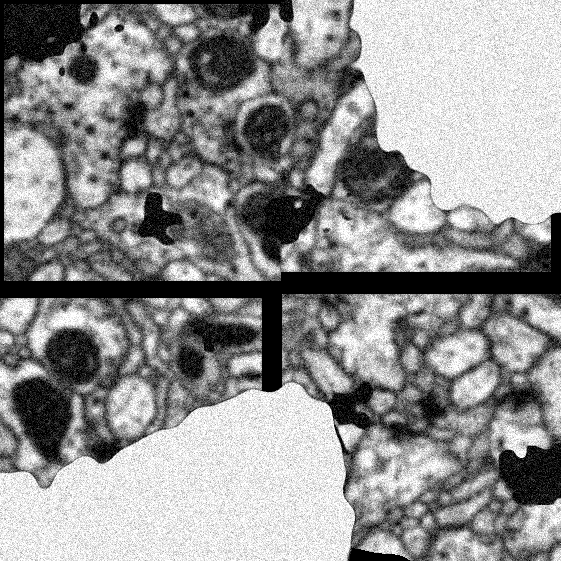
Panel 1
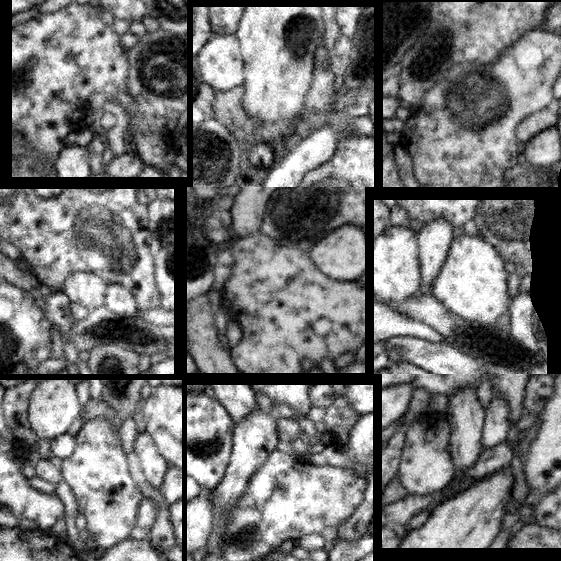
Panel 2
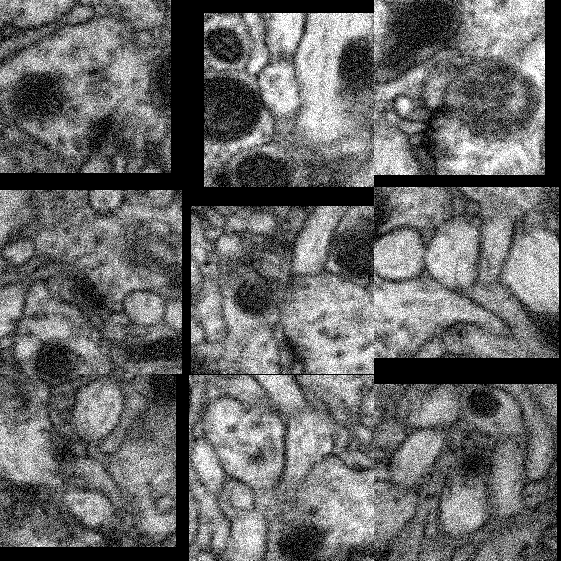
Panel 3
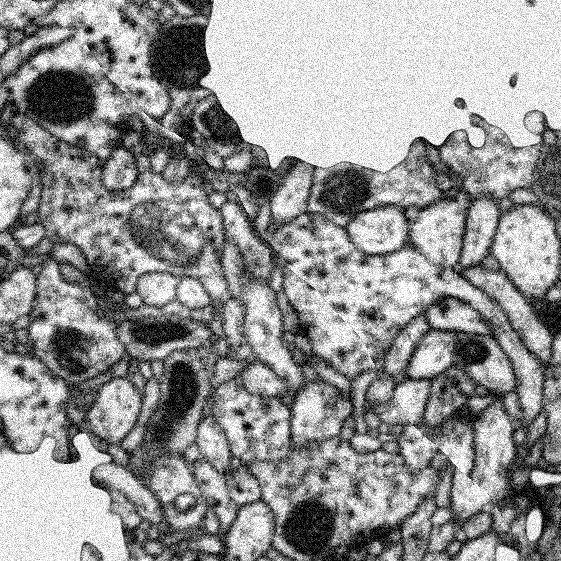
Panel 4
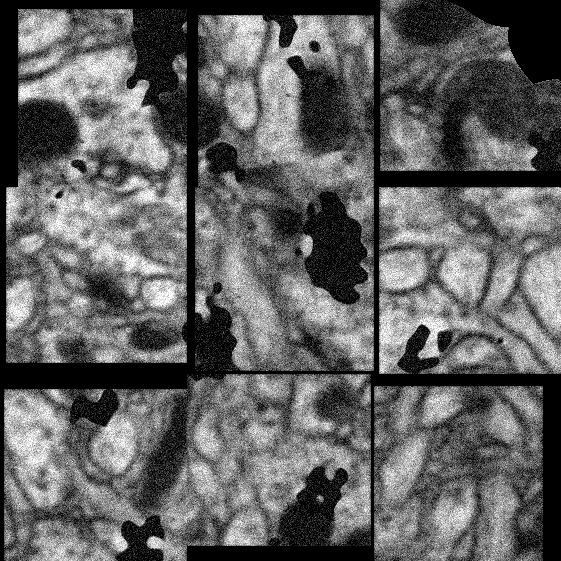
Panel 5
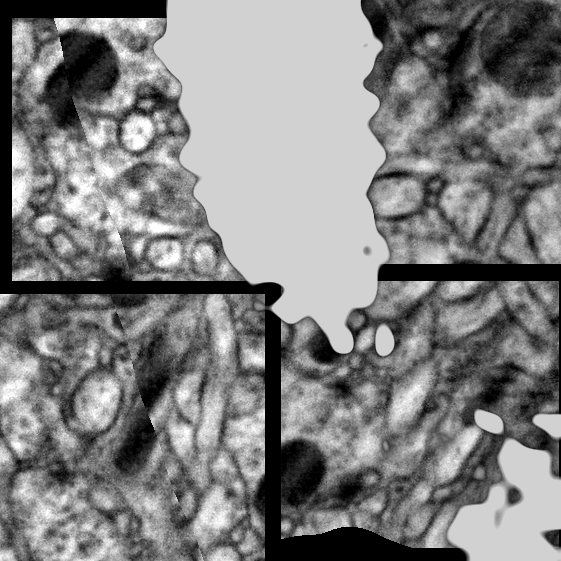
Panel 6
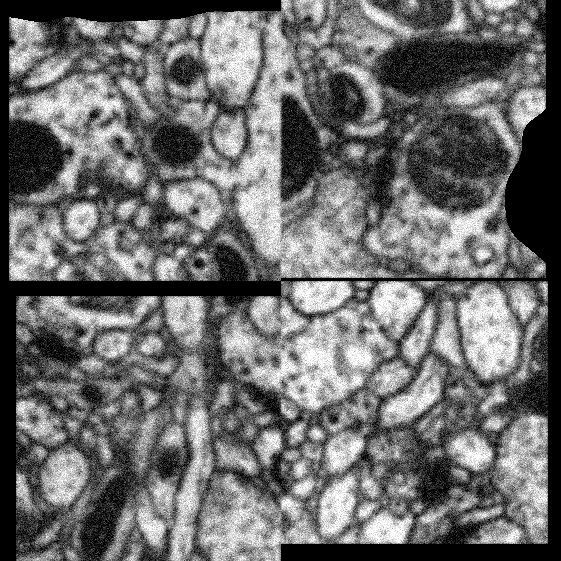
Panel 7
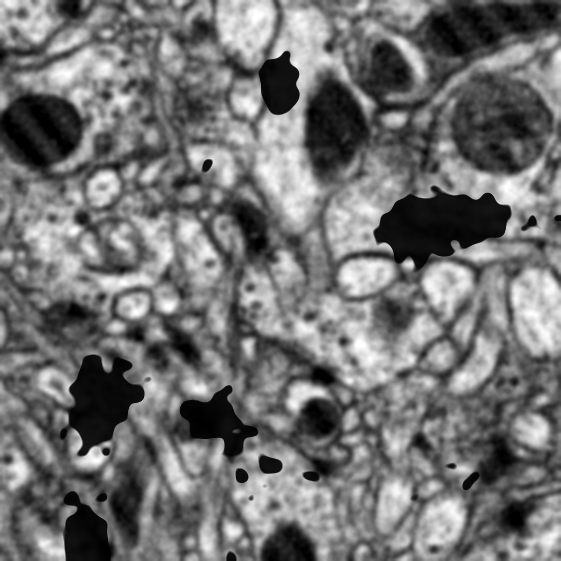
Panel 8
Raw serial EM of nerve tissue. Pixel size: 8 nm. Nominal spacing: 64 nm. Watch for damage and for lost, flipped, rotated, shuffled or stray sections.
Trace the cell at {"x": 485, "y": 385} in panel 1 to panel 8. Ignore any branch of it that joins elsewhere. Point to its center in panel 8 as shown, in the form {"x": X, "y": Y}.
{"x": 396, "y": 495}

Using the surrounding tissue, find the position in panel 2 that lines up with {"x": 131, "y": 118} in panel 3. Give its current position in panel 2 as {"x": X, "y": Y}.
{"x": 109, "y": 105}

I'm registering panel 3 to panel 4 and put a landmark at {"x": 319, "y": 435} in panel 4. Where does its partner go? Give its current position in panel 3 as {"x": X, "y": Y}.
{"x": 312, "y": 452}

